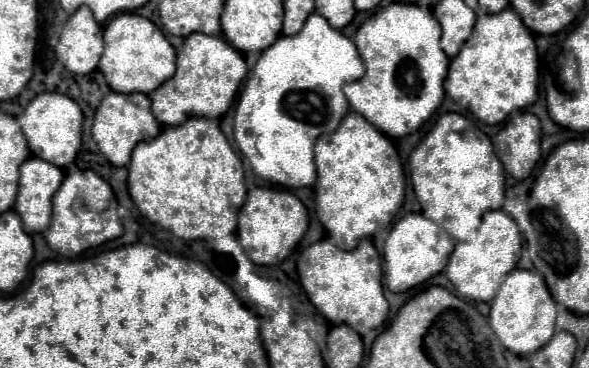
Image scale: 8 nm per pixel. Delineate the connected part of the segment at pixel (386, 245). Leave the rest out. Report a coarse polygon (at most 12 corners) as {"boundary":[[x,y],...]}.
{"boundary":[[417,212],[375,236],[385,286],[408,291],[443,272],[455,248]]}

